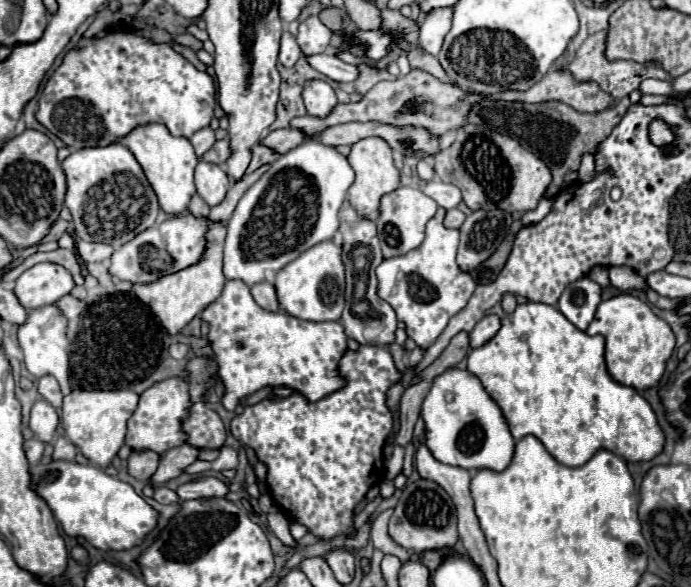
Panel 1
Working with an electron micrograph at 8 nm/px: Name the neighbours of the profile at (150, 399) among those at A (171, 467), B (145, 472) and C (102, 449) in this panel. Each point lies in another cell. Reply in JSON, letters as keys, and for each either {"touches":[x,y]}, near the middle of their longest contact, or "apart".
{"A":{"touches":[173,447]},"B":{"touches":[148,448]},"C":{"touches":[129,418]}}

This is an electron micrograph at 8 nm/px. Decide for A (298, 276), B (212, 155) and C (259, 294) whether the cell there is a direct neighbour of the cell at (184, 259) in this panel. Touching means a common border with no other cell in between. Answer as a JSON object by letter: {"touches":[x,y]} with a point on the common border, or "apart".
{"A":"apart","B":"apart","C":"apart"}

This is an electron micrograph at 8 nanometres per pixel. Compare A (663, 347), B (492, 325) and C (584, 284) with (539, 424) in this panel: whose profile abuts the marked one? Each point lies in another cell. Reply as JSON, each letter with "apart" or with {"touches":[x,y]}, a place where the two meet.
{"A":{"touches":[606,366]},"B":{"touches":[490,338]},"C":{"touches":[569,320]}}

